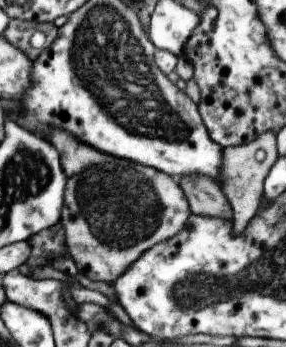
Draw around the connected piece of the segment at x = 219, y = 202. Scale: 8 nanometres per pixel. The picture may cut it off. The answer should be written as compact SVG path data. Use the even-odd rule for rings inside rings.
M180 176L175 178L184 193L191 214L206 218L230 220L231 206L218 183L203 176Z

